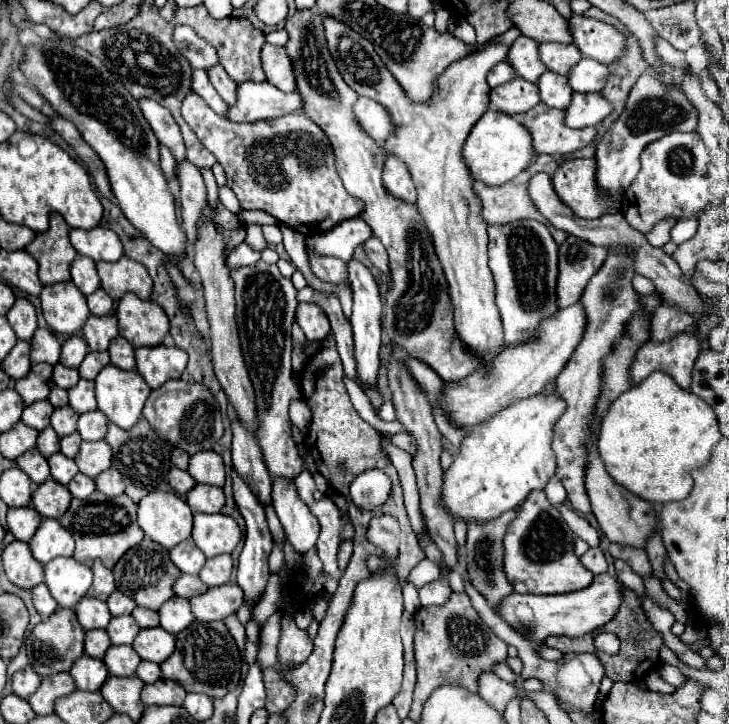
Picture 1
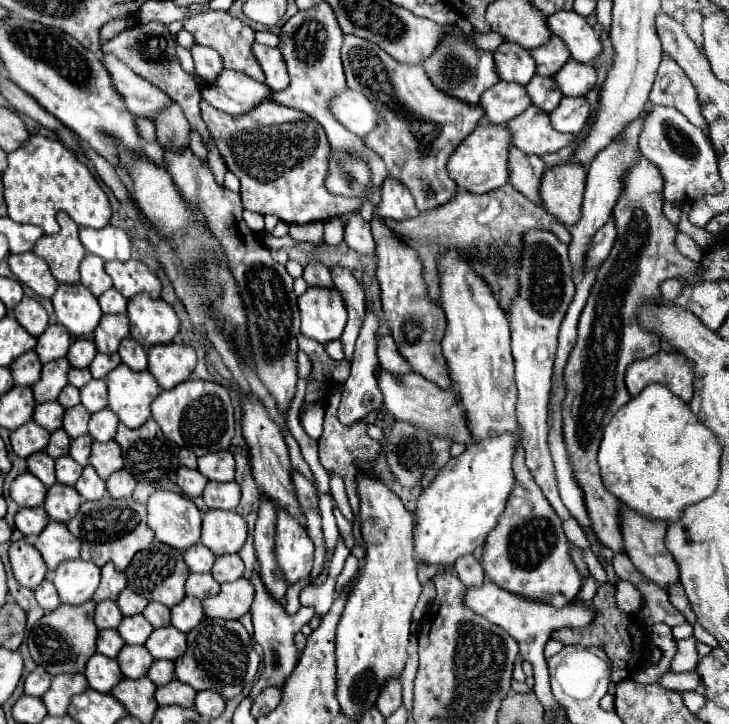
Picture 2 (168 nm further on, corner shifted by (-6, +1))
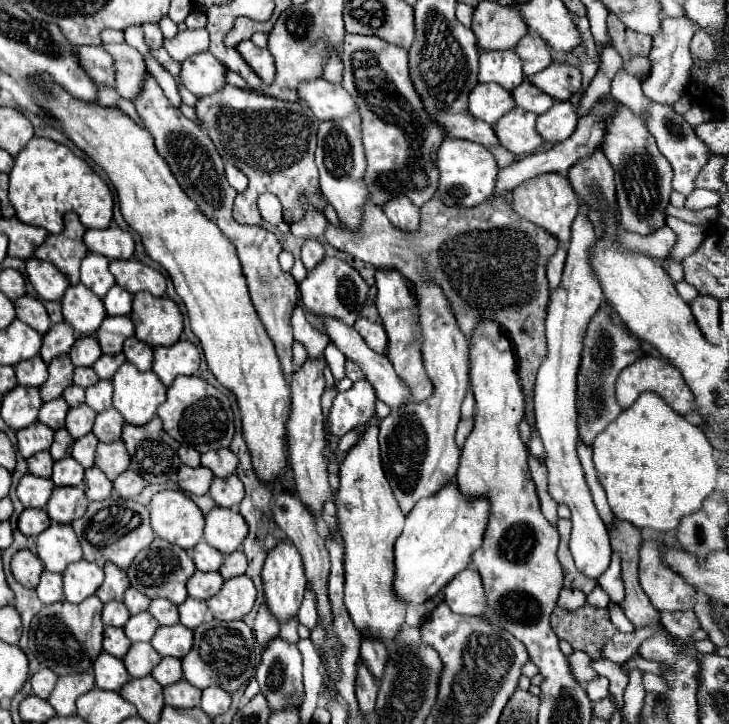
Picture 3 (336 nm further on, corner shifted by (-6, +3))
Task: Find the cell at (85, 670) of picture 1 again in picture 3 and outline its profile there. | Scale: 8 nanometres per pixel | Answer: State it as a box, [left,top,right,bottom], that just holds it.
[94,653,132,691]

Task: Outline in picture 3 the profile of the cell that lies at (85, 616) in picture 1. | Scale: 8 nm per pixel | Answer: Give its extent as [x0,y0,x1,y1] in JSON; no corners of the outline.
[102,601,130,627]

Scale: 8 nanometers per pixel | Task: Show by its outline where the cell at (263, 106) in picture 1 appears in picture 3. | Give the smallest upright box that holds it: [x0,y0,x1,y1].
[180,51,224,97]

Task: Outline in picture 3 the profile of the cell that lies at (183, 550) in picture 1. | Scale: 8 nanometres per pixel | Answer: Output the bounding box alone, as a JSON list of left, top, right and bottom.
[190,541,224,571]

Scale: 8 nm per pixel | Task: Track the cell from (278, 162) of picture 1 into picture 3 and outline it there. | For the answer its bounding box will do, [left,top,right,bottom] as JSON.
[194,85,324,225]

